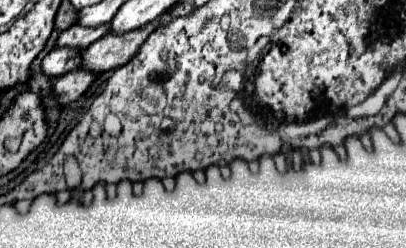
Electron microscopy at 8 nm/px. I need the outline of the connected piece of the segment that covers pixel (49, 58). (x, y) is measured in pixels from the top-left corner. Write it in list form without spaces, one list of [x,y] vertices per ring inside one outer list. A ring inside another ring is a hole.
[[[56,48],[48,52],[40,64],[42,74],[50,78],[58,78],[68,74],[70,70],[76,70],[80,64],[80,50],[70,50],[70,48]]]

